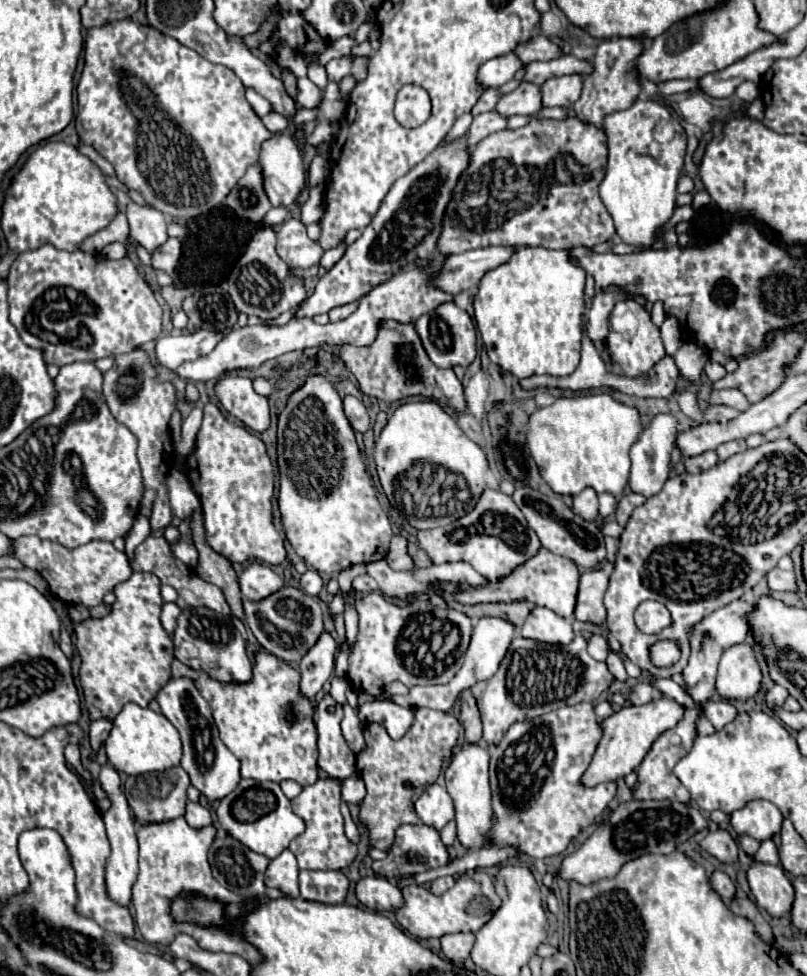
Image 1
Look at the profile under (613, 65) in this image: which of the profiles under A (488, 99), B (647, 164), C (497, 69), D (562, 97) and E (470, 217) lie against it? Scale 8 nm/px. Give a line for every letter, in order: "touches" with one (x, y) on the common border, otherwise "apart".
A: apart
B: touches (616, 111)
C: apart
D: touches (580, 93)
E: touches (587, 122)

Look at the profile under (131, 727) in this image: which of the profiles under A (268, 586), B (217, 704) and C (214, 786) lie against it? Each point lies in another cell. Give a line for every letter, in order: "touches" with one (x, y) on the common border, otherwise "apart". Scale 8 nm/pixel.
A: apart
B: apart
C: touches (178, 734)

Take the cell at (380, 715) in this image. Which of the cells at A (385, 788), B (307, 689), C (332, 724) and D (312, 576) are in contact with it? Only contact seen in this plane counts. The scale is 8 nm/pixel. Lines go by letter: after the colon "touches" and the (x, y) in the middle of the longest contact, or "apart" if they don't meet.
A: touches (387, 730)
B: apart
C: apart
D: apart

